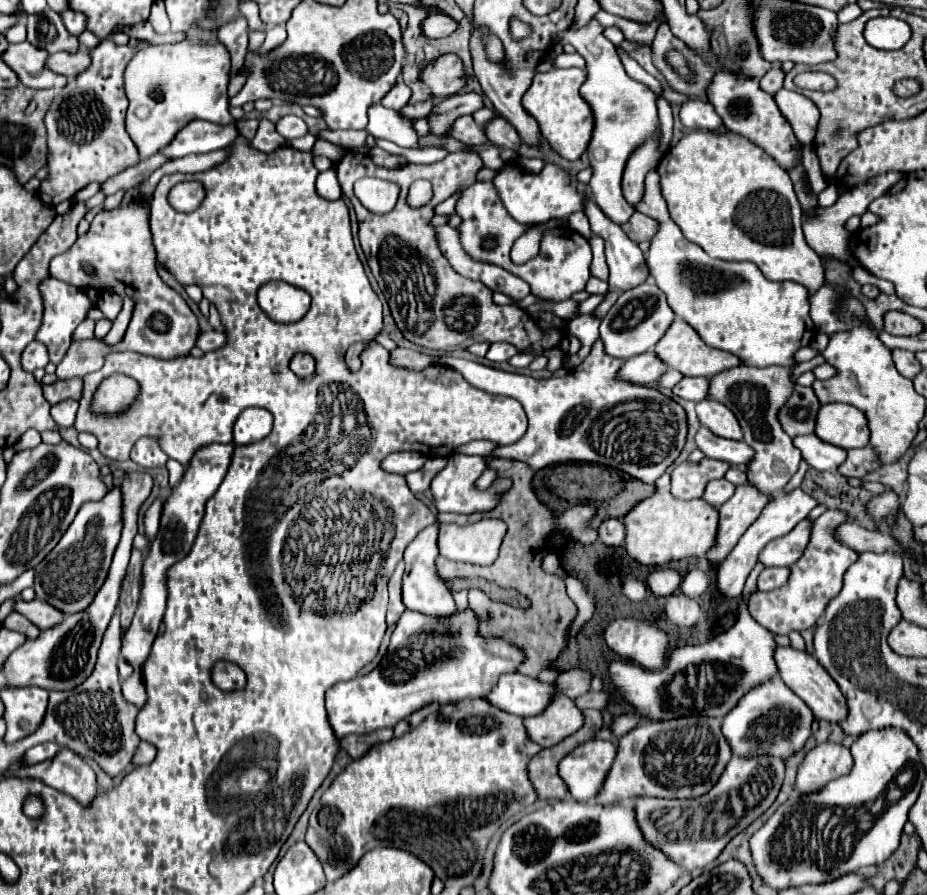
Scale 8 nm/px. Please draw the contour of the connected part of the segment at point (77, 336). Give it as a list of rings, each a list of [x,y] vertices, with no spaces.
[[[85,319],[78,327],[75,329],[72,340],[83,340],[94,337],[95,321],[91,319]]]

